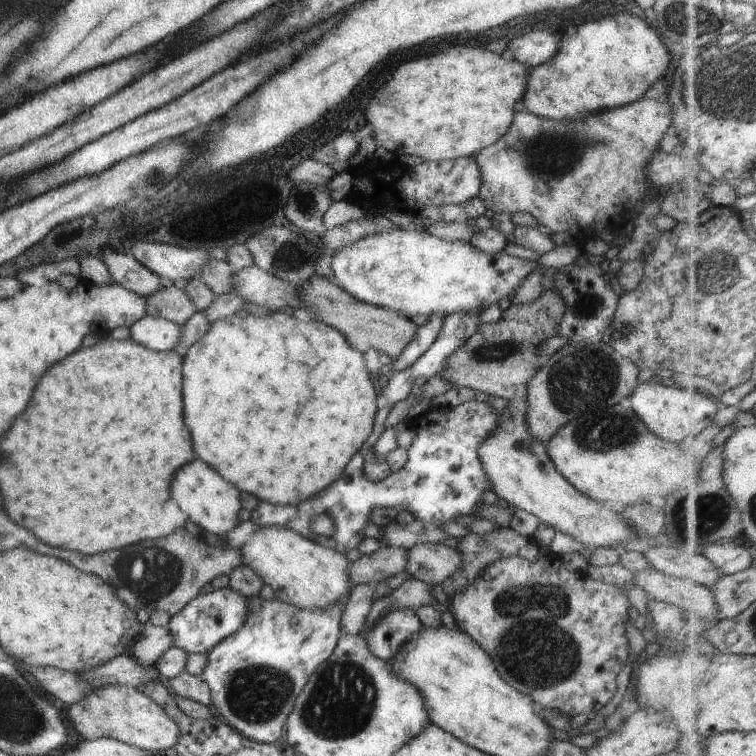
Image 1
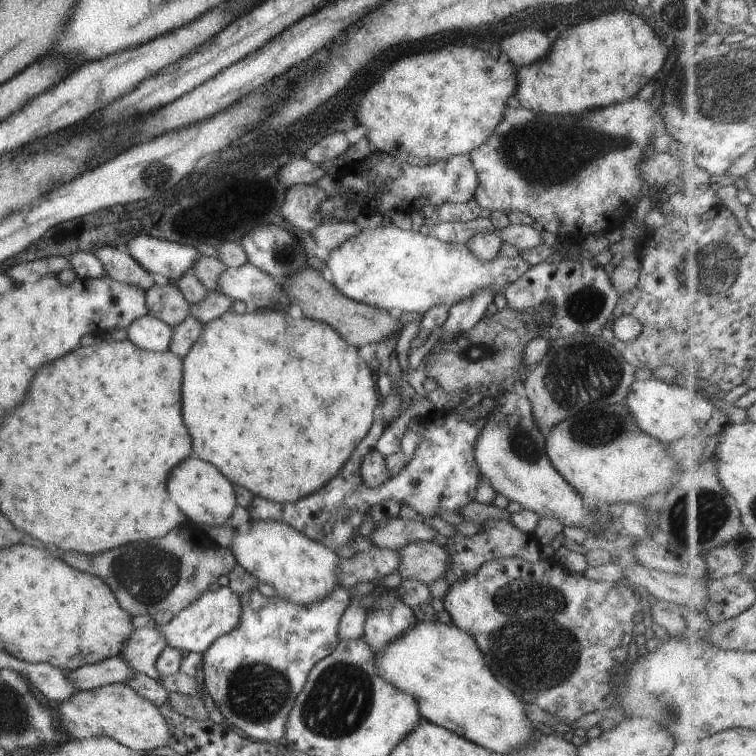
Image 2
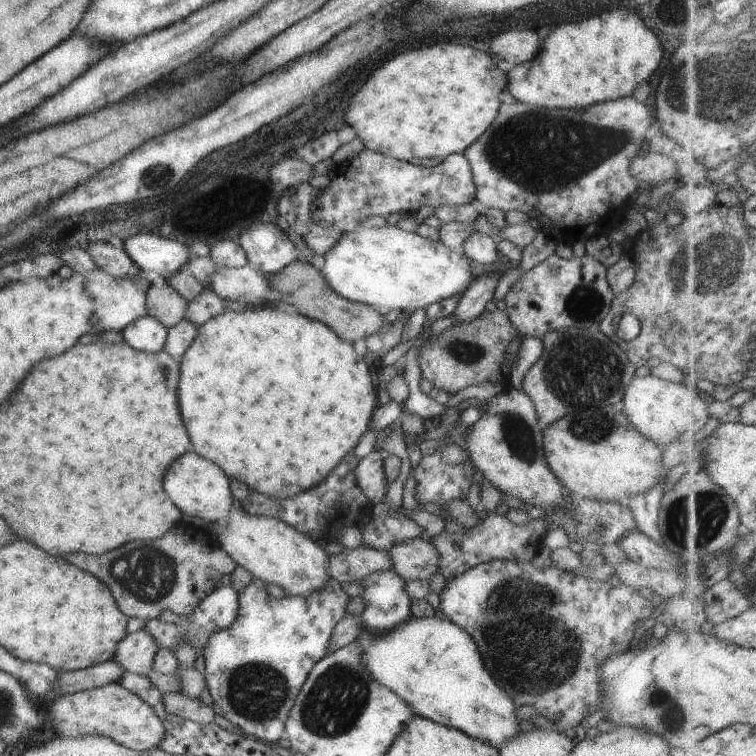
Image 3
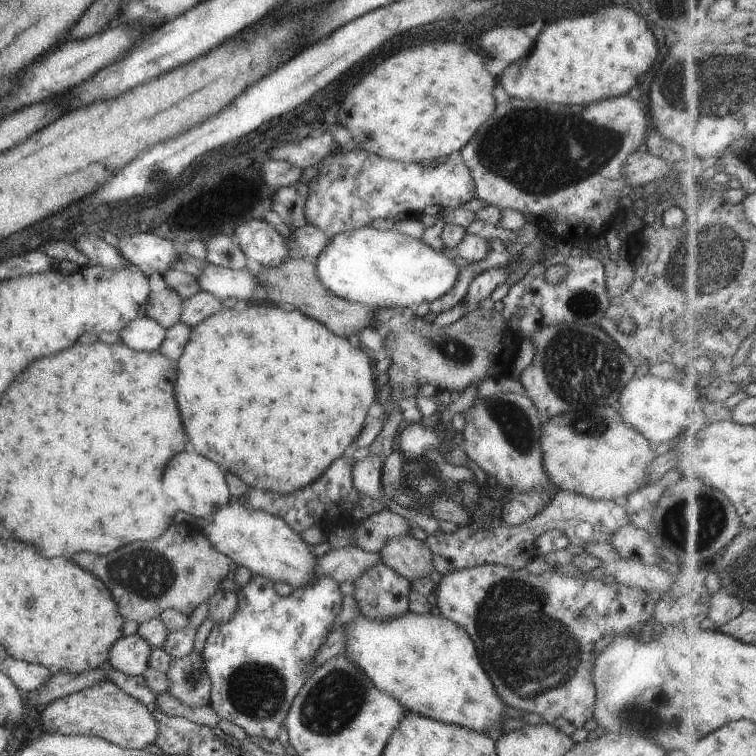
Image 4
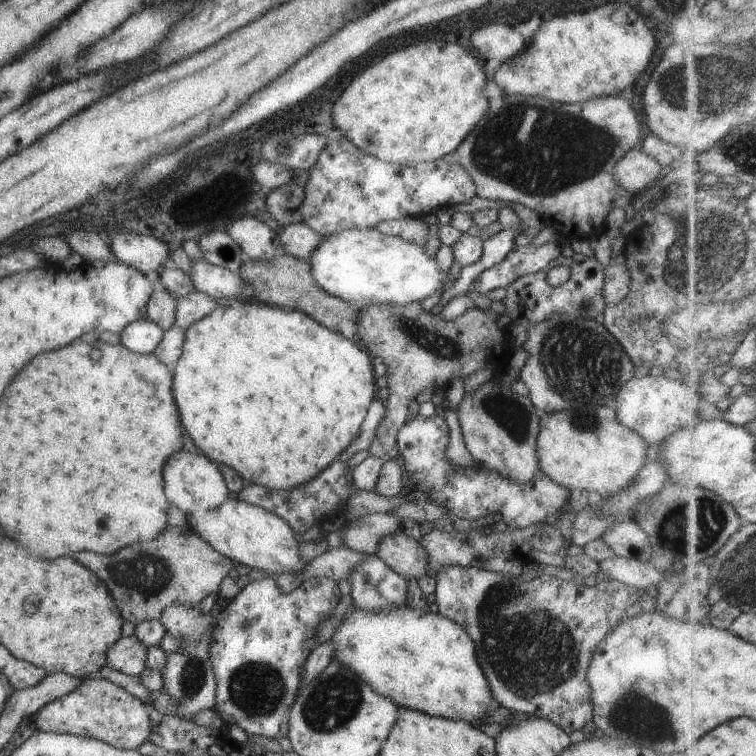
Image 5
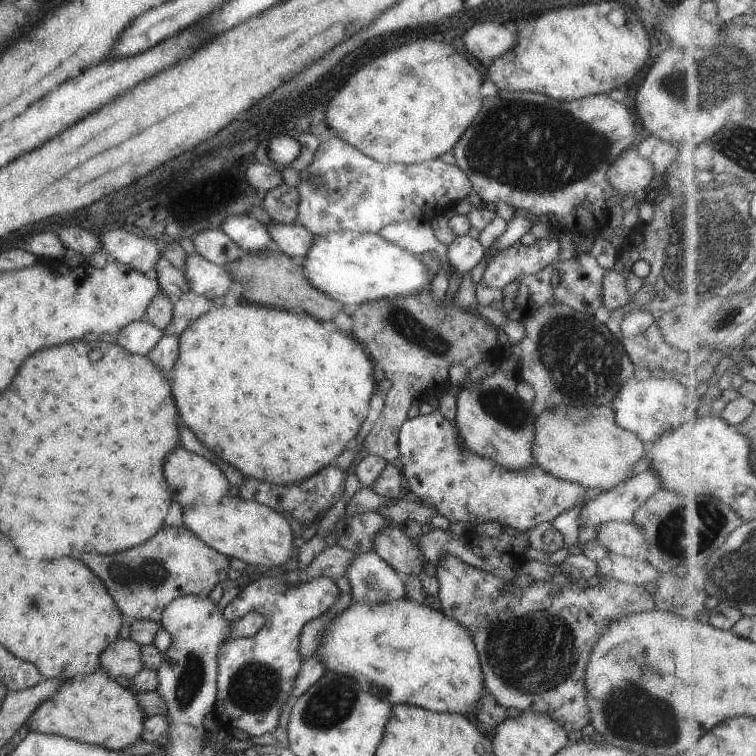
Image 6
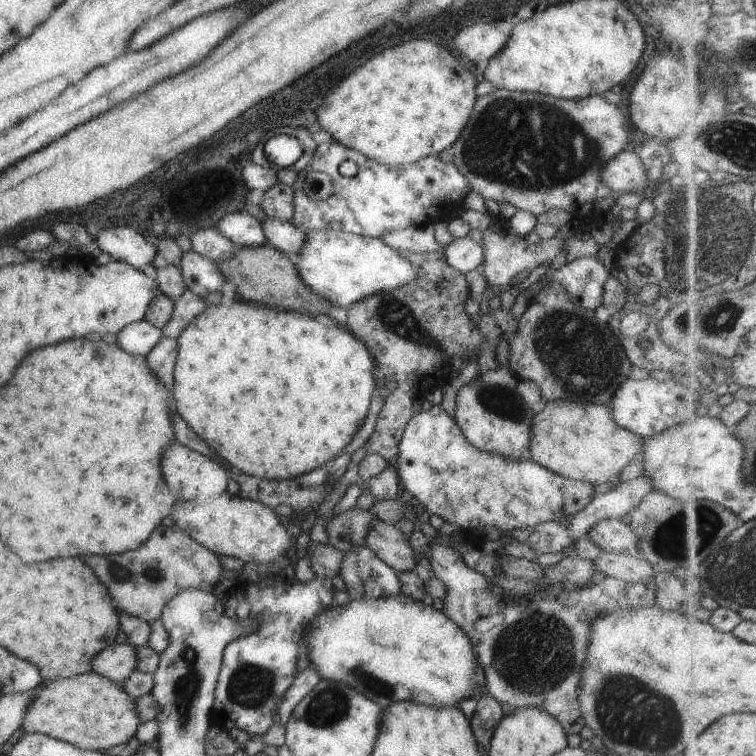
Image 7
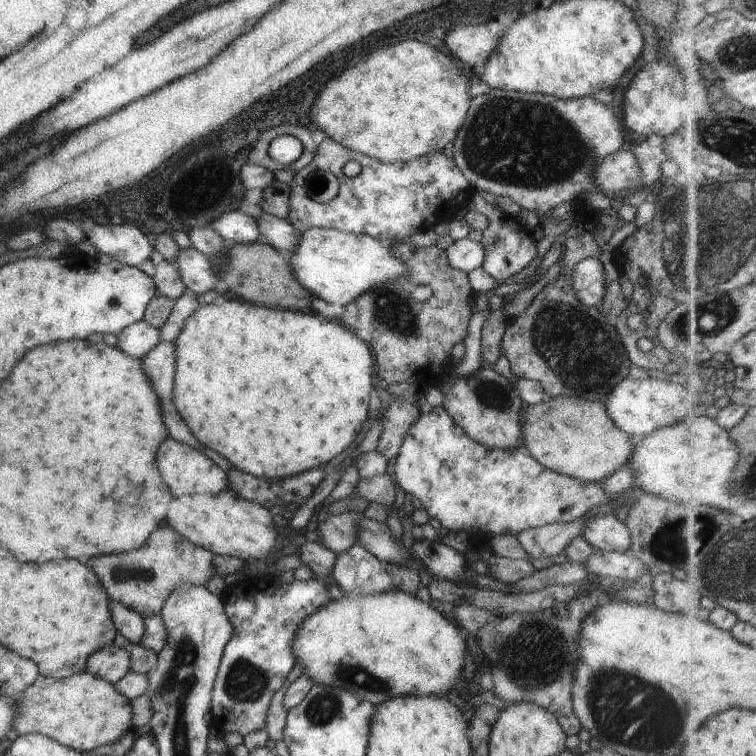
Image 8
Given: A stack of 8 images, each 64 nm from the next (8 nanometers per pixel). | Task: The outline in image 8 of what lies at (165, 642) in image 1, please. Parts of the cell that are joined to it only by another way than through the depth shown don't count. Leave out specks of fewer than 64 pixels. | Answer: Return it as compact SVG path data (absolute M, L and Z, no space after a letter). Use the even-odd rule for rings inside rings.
M110 646L91 652L85 660L85 671L103 678L105 682L115 683L129 671L129 652L123 648Z

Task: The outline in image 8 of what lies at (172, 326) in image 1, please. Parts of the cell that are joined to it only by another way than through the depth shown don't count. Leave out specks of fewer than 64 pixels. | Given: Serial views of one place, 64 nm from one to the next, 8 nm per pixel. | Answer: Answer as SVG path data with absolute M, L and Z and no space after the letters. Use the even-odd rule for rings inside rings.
M141 318L137 322L132 322L117 334L115 347L129 356L142 358L159 341L158 329L151 328Z

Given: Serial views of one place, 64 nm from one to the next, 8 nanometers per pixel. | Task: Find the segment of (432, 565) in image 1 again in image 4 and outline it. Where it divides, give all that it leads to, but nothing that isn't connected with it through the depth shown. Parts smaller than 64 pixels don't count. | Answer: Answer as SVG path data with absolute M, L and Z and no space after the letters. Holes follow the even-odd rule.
M403 534L403 536L399 536L399 538L387 540L387 542L381 546L381 550L379 550L378 553L383 563L399 576L406 578L409 582L428 576L429 572L434 569L431 551L427 548L427 544L425 544L423 539L412 537L412 534Z

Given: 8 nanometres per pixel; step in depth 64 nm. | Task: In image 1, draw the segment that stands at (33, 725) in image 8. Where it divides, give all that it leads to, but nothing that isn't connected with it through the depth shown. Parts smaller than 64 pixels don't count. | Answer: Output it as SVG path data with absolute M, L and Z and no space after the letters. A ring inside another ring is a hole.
M105 685L95 687L85 698L81 698L79 702L73 702L66 705L66 718L72 723L72 728L77 735L83 736L83 739L91 740L101 737L111 738L138 748L141 750L157 751L172 748L179 738L179 729L175 726L175 722L163 712L159 704L153 702L149 696L141 694L135 687L127 685Z

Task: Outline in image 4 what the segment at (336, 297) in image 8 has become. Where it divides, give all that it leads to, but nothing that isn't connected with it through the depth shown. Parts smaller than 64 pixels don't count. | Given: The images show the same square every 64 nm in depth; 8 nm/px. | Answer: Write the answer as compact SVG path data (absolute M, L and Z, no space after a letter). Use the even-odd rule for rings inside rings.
M371 227L356 228L332 235L315 259L315 274L330 293L349 302L371 305L375 309L415 308L422 302L430 303L443 296L455 284L462 263L458 258L449 260L442 249L435 250L424 244L421 239L415 240L405 234Z

